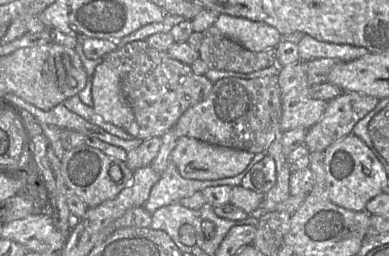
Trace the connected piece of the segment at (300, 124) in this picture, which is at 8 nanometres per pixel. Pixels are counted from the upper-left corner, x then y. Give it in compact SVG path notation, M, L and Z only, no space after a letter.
M298 61L280 67L278 84L281 90L282 118L284 132L295 129L309 129L322 117L327 102L311 98L307 79L307 62Z

